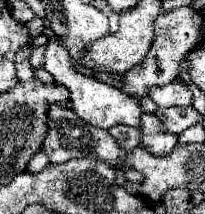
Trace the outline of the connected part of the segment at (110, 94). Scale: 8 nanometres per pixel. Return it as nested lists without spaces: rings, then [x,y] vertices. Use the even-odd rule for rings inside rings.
[[[52,37],[46,45],[46,63],[44,69],[48,73],[52,73],[54,81],[60,85],[66,85],[72,93],[72,111],[86,123],[98,127],[98,129],[110,129],[114,125],[132,125],[132,127],[140,127],[140,115],[142,109],[138,105],[138,101],[126,93],[122,93],[116,87],[110,87],[102,81],[96,81],[92,77],[82,77],[80,73],[74,73],[74,67],[70,65],[70,57],[66,57],[66,49],[62,49],[62,45],[58,45],[58,39]]]

